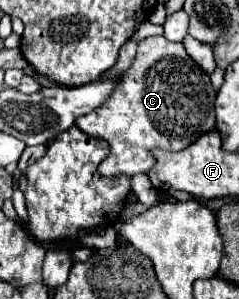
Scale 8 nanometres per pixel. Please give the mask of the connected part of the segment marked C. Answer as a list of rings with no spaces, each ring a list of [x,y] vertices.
[[[145,37],[137,45],[137,55],[131,63],[131,67],[121,75],[121,83],[117,83],[117,91],[105,101],[105,105],[97,107],[97,111],[91,111],[89,115],[77,117],[77,127],[85,131],[91,137],[101,137],[109,143],[111,151],[105,157],[105,161],[99,165],[101,175],[137,175],[147,173],[156,160],[151,155],[151,149],[185,149],[195,139],[211,129],[215,129],[215,115],[213,115],[213,103],[215,103],[215,89],[211,85],[211,79],[201,67],[187,55],[183,43],[171,43],[165,37]]]

